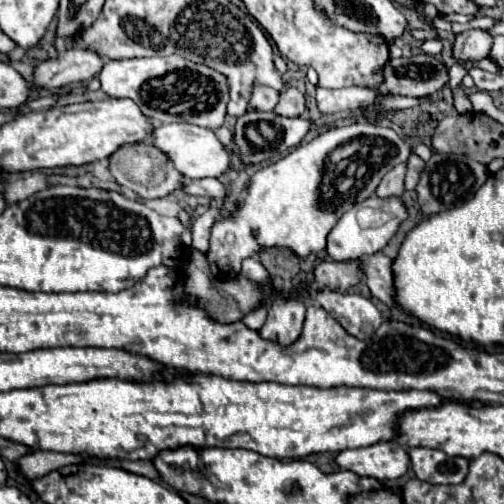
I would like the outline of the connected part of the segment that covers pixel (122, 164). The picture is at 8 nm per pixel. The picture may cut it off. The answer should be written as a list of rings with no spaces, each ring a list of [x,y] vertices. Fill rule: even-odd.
[[[135,143],[135,145],[121,147],[117,153],[113,153],[109,169],[111,169],[111,173],[113,173],[113,177],[117,179],[119,185],[133,189],[143,199],[165,197],[169,193],[179,191],[181,183],[183,183],[183,175],[173,169],[173,163],[159,149],[153,149],[145,143]]]

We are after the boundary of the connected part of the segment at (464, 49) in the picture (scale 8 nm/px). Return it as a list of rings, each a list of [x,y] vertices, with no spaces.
[[[471,29],[471,31],[459,33],[453,43],[453,59],[463,65],[467,63],[473,65],[475,61],[481,61],[489,55],[491,45],[493,45],[493,39],[483,29]]]

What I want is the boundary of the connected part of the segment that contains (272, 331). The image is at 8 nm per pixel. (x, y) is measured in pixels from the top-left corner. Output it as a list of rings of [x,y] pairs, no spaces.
[[[277,297],[269,307],[267,321],[261,327],[259,335],[265,341],[275,341],[281,347],[293,345],[303,331],[305,323],[305,305],[301,299],[281,299]]]

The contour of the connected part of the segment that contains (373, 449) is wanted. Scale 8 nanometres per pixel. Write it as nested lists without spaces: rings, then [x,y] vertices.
[[[397,441],[345,449],[337,453],[335,461],[345,471],[353,471],[361,477],[373,477],[377,481],[393,481],[405,475],[409,465],[409,457]]]

